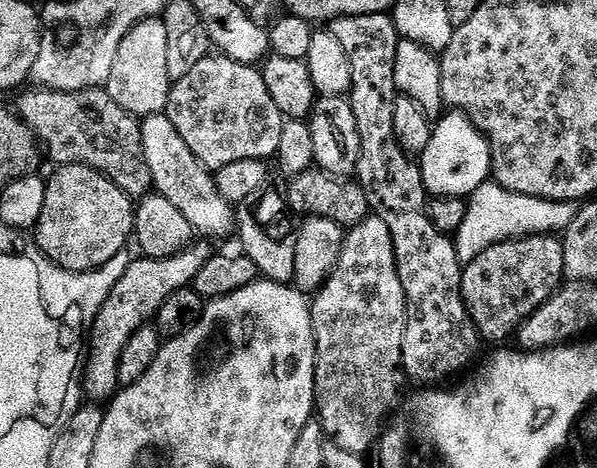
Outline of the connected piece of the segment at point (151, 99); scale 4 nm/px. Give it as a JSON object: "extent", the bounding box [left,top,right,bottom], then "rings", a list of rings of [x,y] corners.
{"extent":[106,18,172,118],"rings":[[[151,18],[128,27],[117,41],[112,58],[112,74],[108,74],[106,93],[129,116],[145,118],[165,113],[172,81],[168,74],[168,26],[165,19]]]}

